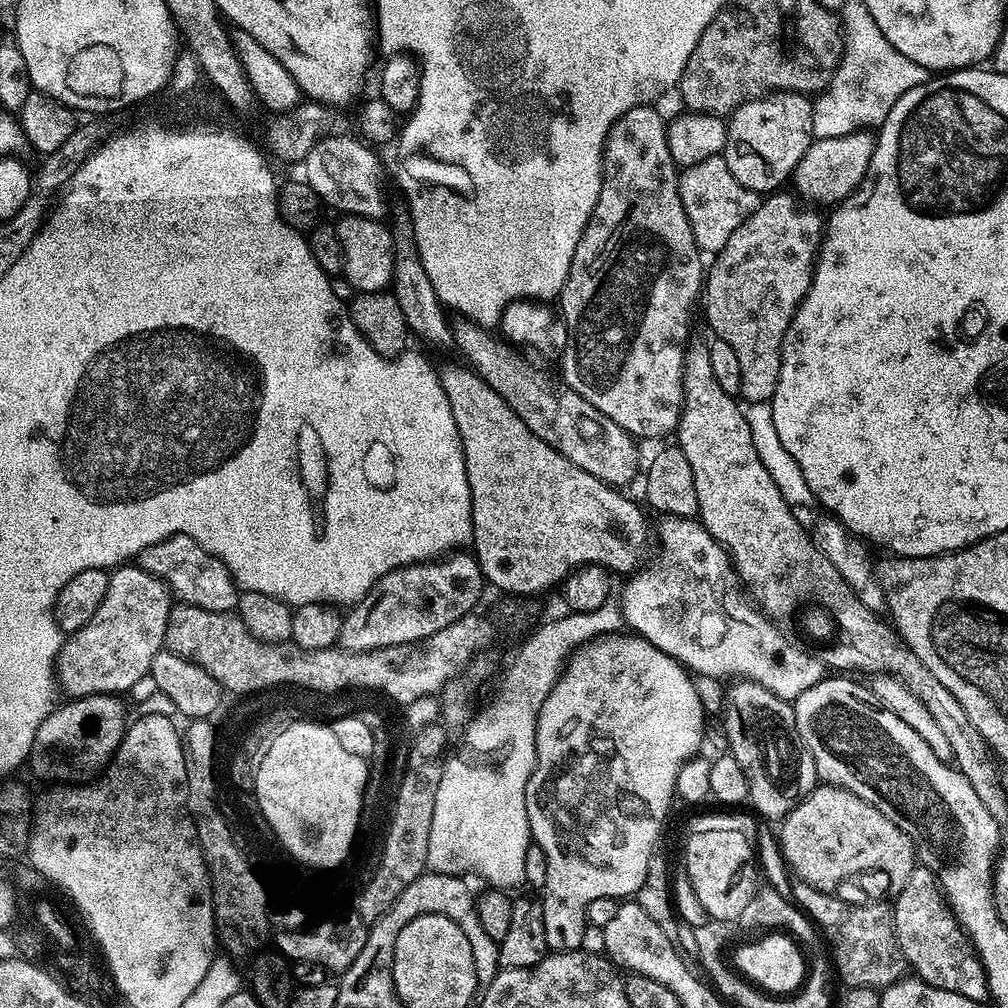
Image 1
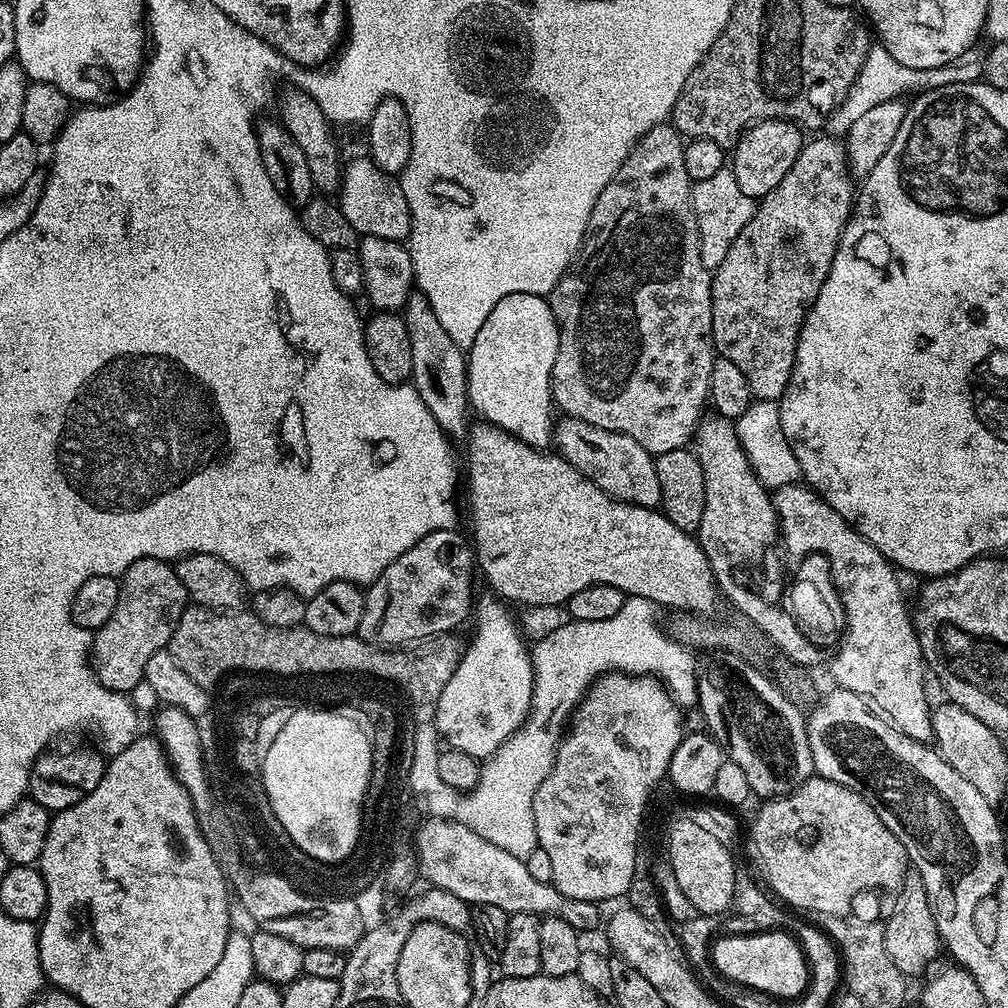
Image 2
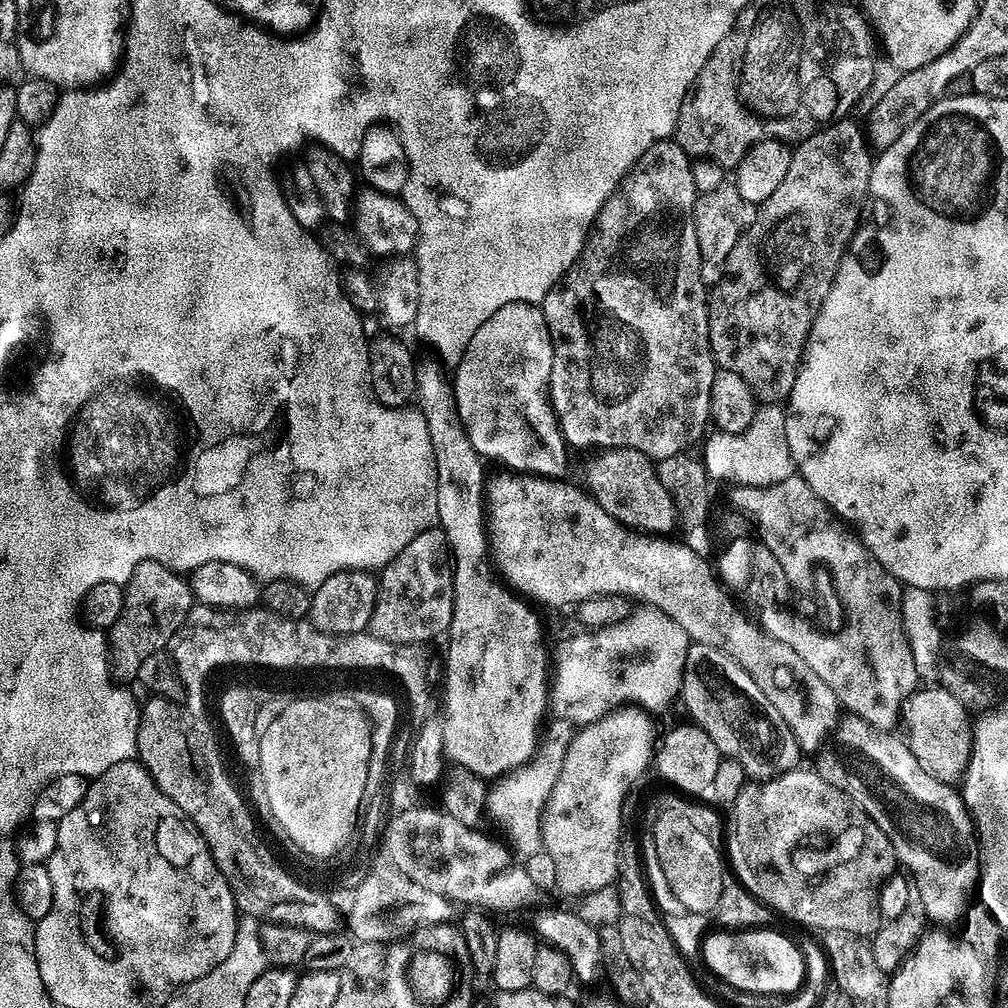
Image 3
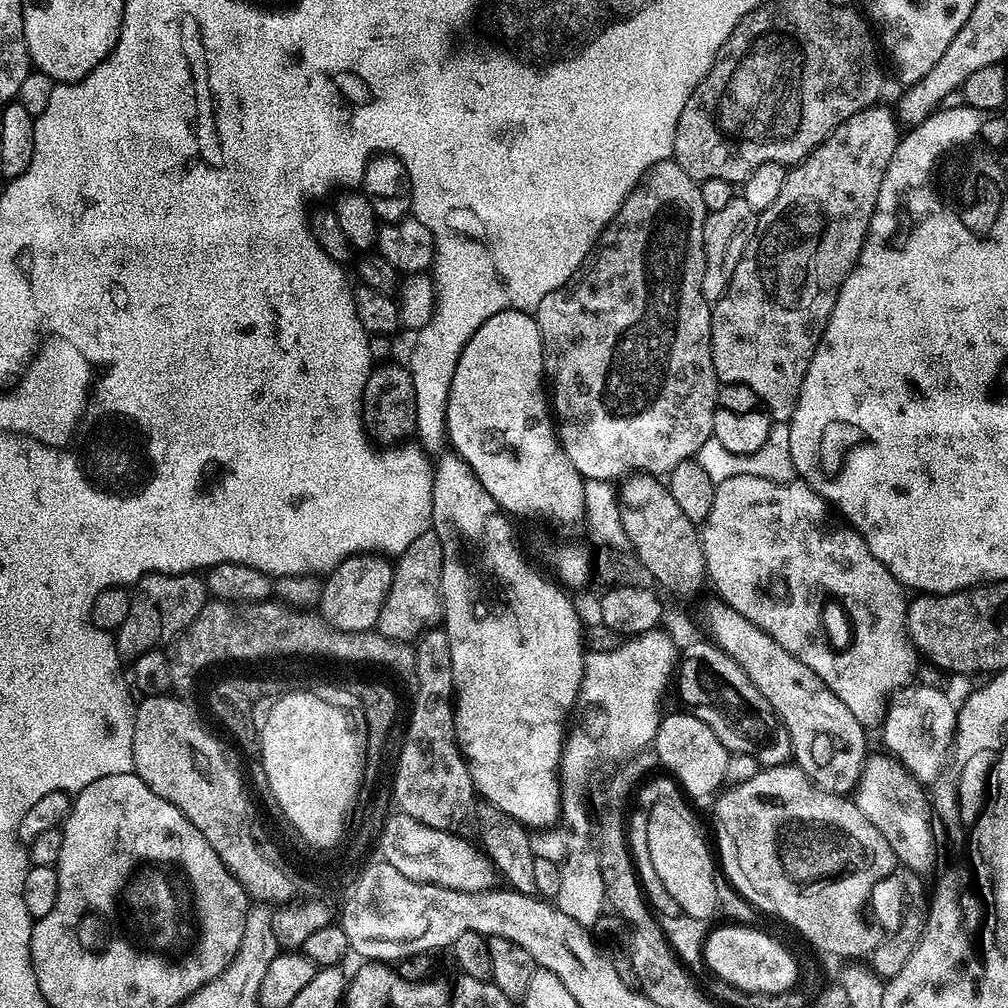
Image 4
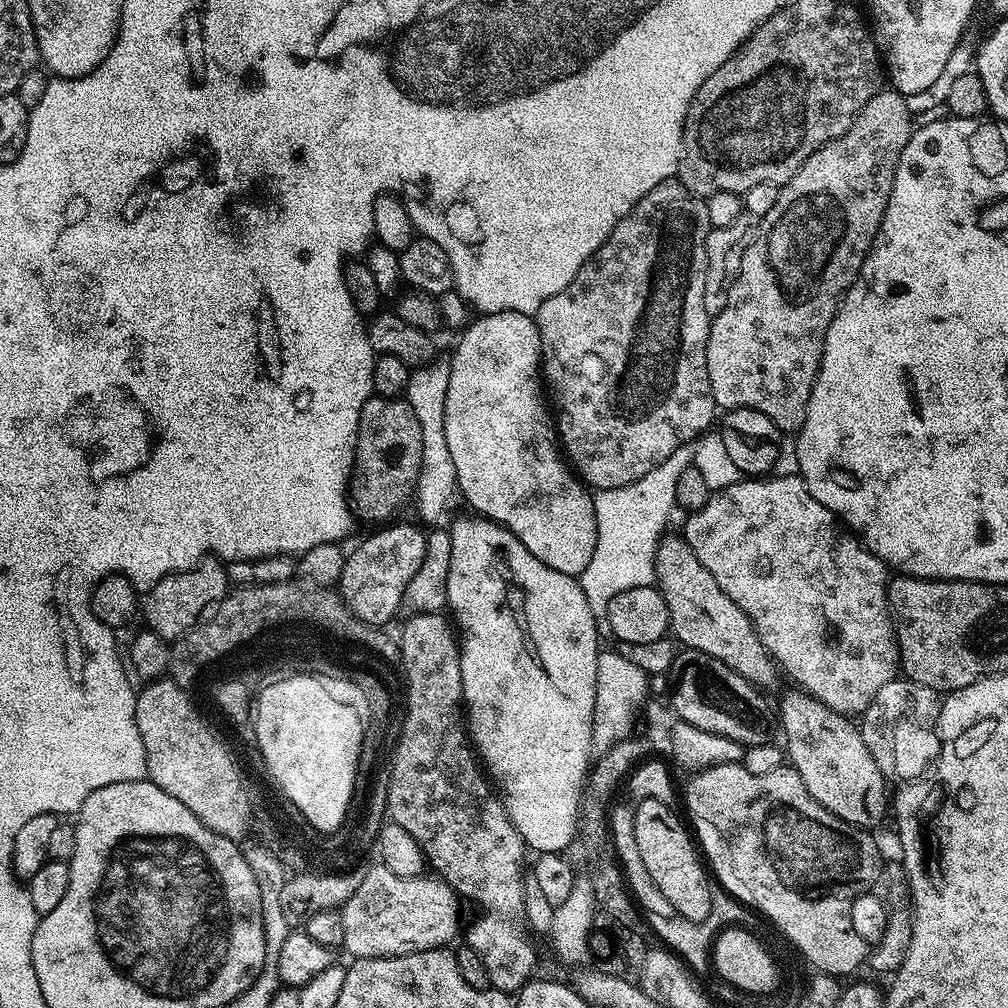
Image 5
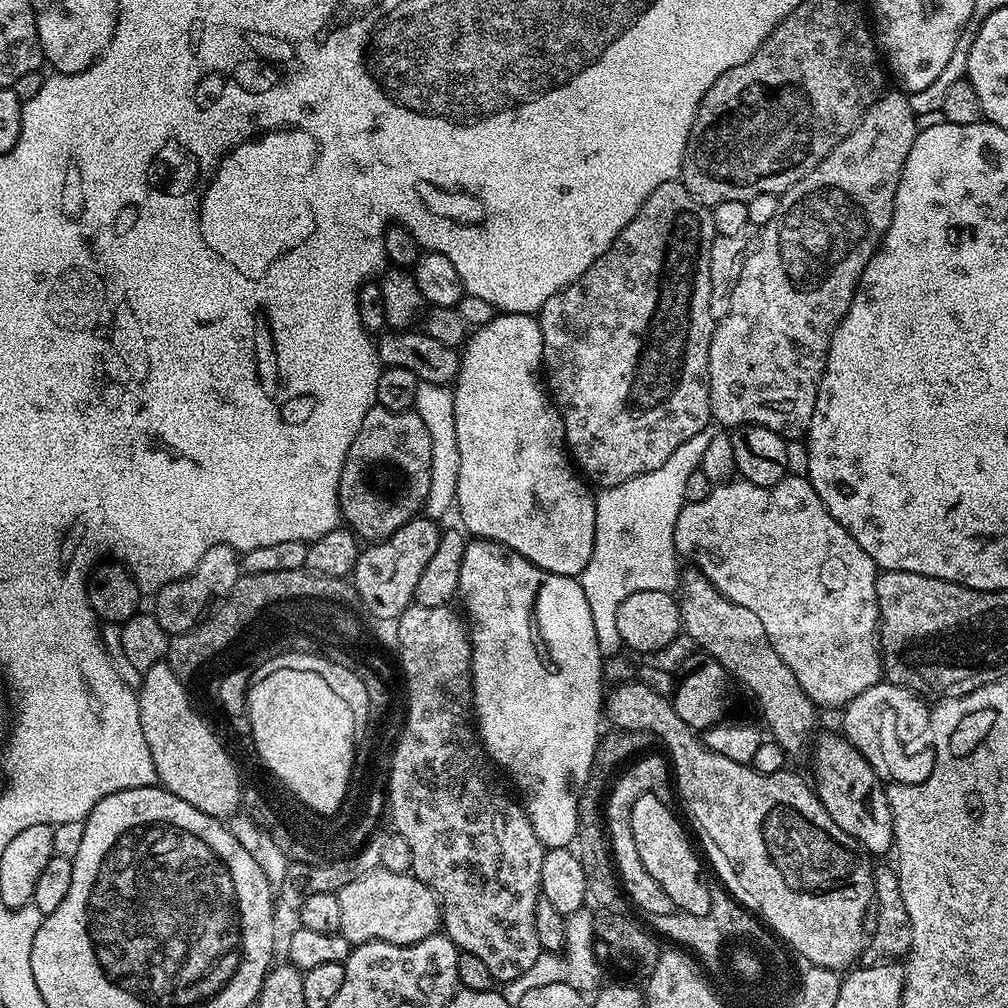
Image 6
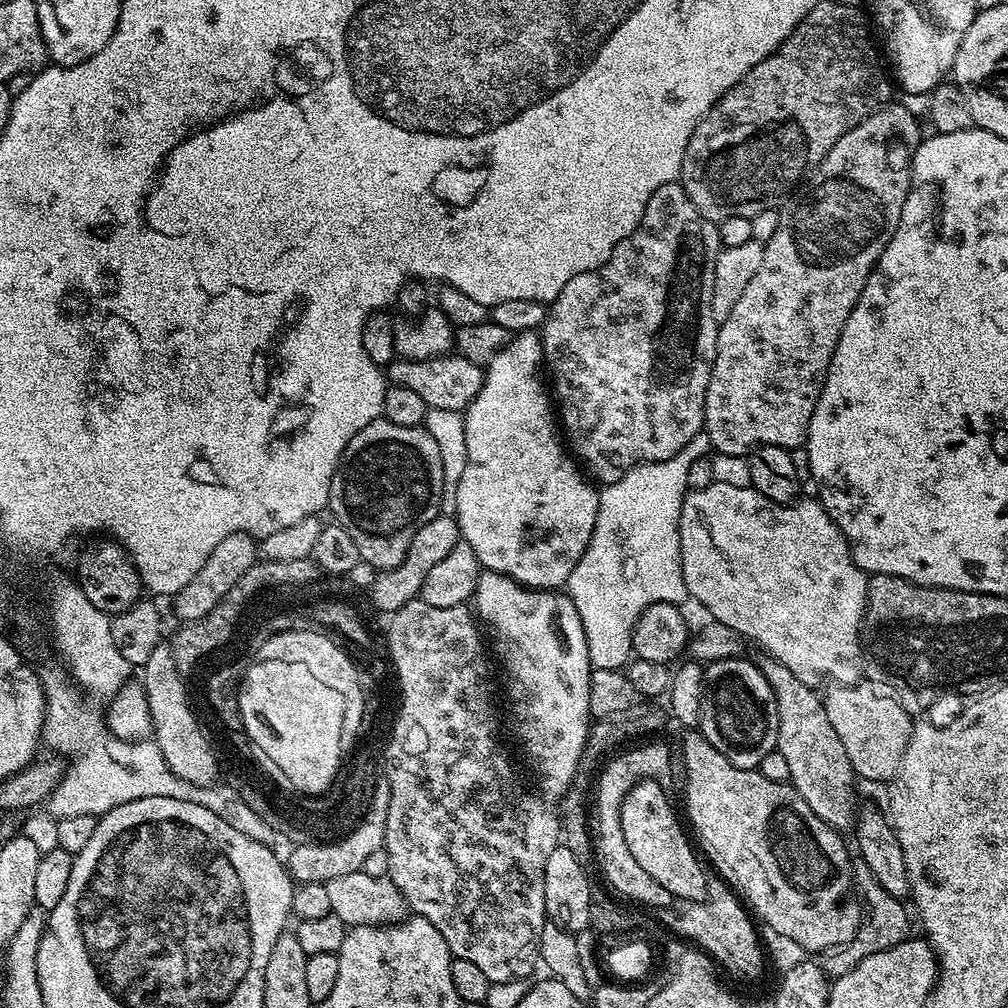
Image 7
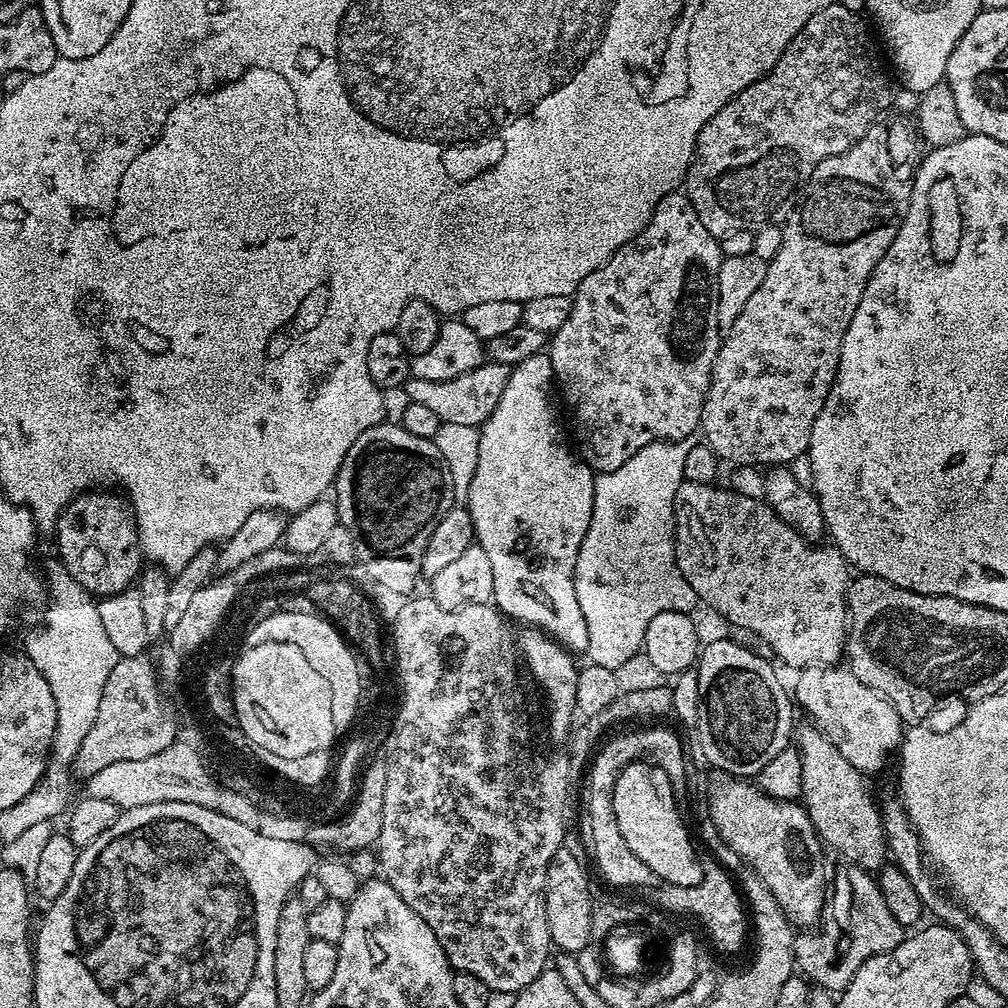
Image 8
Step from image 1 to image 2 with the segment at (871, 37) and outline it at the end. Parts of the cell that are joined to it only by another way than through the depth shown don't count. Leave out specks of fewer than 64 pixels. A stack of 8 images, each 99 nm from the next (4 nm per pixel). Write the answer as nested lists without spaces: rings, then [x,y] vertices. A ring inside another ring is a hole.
[[[869,47],[858,78],[850,86],[844,101],[828,117],[826,121],[827,131],[837,138],[843,137],[850,130],[850,126],[854,126],[854,122],[858,122],[858,118],[862,118],[872,107],[879,106],[882,102],[890,102],[903,97],[905,95],[903,92],[908,92],[911,88],[927,90],[929,88],[941,88],[947,84],[977,83],[984,74],[984,61],[979,55],[972,55],[965,55],[946,66],[923,72],[917,68],[902,66],[898,62],[894,62],[894,58],[890,58],[888,51],[882,47]]]

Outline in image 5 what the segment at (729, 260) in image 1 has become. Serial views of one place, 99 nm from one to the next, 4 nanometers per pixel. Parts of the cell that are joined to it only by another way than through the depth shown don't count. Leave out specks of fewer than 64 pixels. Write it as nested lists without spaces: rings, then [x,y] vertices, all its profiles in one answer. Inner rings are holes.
[[[895,90],[877,92],[876,96],[870,98],[870,102],[866,102],[866,106],[857,114],[856,121],[850,126],[850,130],[846,130],[846,134],[826,142],[826,146],[814,150],[814,154],[810,154],[810,158],[806,158],[806,162],[802,162],[798,174],[794,174],[794,178],[790,178],[780,188],[778,202],[774,202],[774,206],[770,211],[760,217],[760,231],[756,233],[756,237],[750,242],[746,254],[742,254],[740,273],[738,273],[735,282],[732,284],[730,298],[726,302],[726,310],[722,310],[722,314],[711,317],[708,325],[706,370],[710,374],[710,386],[716,399],[717,409],[753,408],[762,414],[766,414],[766,418],[770,418],[780,427],[781,433],[799,433],[801,426],[806,422],[810,394],[820,369],[826,330],[834,318],[836,309],[840,307],[840,302],[844,299],[845,292],[859,276],[864,260],[868,256],[869,250],[872,249],[872,243],[878,234],[880,223],[884,217],[884,211],[890,202],[890,190],[894,186],[900,155],[902,150],[906,150],[906,142],[910,142],[914,131],[914,123],[912,124],[912,121],[914,121],[914,115],[907,109],[905,97],[901,96],[899,92]]]

